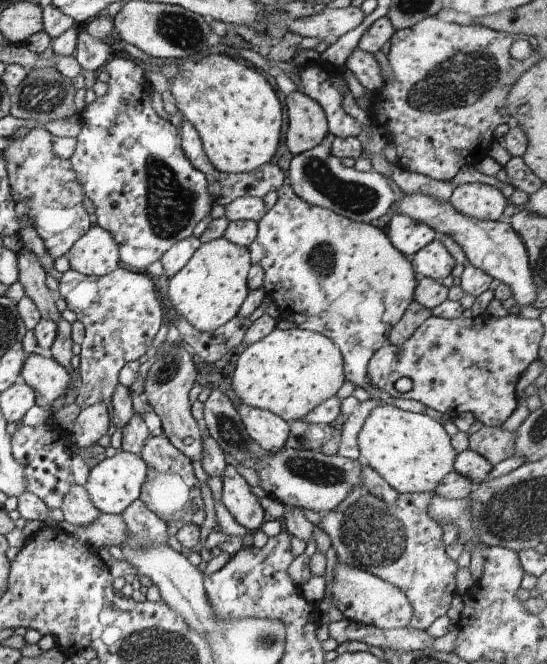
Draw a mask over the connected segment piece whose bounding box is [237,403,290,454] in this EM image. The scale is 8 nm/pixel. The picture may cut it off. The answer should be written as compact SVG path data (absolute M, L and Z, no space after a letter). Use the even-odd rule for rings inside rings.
M243 403L237 410L249 436L266 452L275 454L285 448L290 432L287 421L273 412L252 408Z

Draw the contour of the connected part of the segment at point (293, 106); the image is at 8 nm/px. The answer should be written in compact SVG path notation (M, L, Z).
M295 90L286 96L286 145L293 155L318 146L329 132L324 109L310 96Z

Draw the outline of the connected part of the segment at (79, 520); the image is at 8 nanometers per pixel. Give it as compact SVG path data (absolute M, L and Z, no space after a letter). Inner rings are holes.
M81 485L70 488L68 494L64 496L61 510L63 520L68 524L78 526L78 528L86 528L100 516L100 510L92 504L92 498L88 496L87 490Z

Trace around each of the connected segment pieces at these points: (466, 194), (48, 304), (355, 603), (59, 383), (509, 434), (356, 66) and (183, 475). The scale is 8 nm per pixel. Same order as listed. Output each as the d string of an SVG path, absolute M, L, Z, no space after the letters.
M462 183L454 186L449 200L456 212L476 220L500 221L505 217L507 198L485 183Z
M24 246L17 252L17 262L19 268L19 281L20 284L24 286L26 297L30 297L32 302L38 307L42 319L52 320L55 323L58 322L61 318L61 312L58 311L58 306L56 306L57 296L46 286L48 273L44 271L40 262L38 262L36 254Z
M339 562L334 568L330 594L334 597L332 604L346 618L358 624L377 626L382 630L398 630L406 628L414 616L414 610L400 588L359 567L348 566L348 563Z
M33 352L25 356L20 380L34 390L35 404L46 409L66 394L71 377L69 369L56 359Z
M484 426L469 435L468 450L478 452L490 464L498 464L504 459L514 457L516 431L501 426Z
M357 46L345 62L348 70L358 78L362 86L371 91L376 91L384 86L381 66L373 54L364 52Z
M150 435L144 443L144 448L142 448L139 456L143 458L148 468L147 477L144 481L139 499L142 500L160 520L166 522L169 532L172 534L180 530L184 524L196 524L198 528L202 528L206 514L204 513L204 501L200 490L201 481L199 481L194 474L192 461L187 456L184 456L166 436L156 437Z

